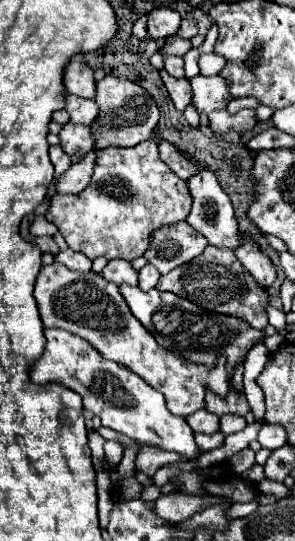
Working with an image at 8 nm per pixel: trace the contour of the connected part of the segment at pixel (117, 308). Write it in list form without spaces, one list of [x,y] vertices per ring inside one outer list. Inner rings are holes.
[[[52,262],[40,268],[34,284],[34,298],[46,328],[62,328],[84,340],[88,340],[104,358],[128,366],[132,372],[142,376],[150,386],[156,386],[166,398],[168,410],[176,416],[188,416],[204,408],[204,388],[210,386],[214,392],[224,396],[228,392],[228,374],[224,358],[208,370],[202,364],[180,360],[170,350],[160,348],[152,334],[132,316],[116,284],[106,282],[96,272],[72,272],[60,262]]]

